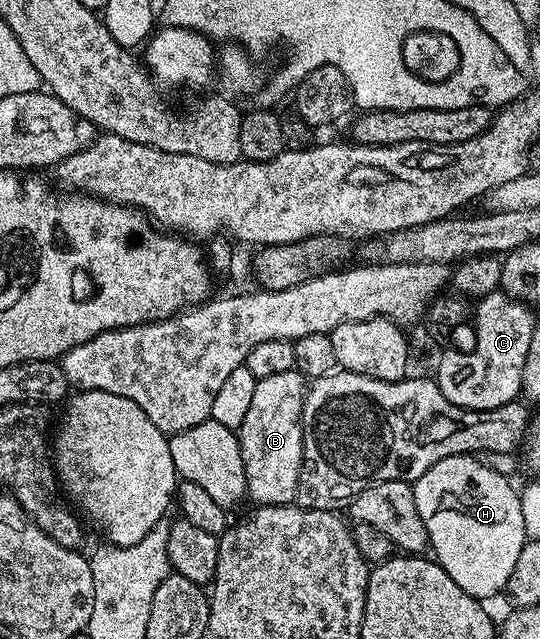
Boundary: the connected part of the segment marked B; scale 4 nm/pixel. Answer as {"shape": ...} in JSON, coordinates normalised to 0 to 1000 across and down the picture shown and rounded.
{"shape":[[[550,577],[533,584],[511,584],[506,590],[489,590],[478,596],[474,603],[474,617],[467,621],[467,640],[459,640],[457,649],[452,653],[446,668],[439,670],[437,679],[443,690],[444,709],[450,712],[452,740],[457,743],[457,770],[461,779],[472,781],[472,789],[496,792],[511,792],[515,789],[543,789],[552,779],[552,756],[561,754],[559,748],[559,642],[567,628],[567,607],[570,595],[565,587],[557,587]]]}

